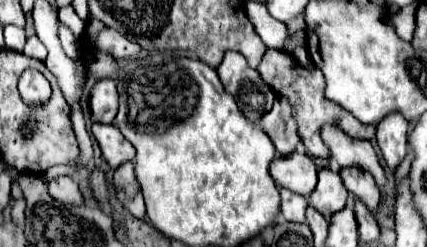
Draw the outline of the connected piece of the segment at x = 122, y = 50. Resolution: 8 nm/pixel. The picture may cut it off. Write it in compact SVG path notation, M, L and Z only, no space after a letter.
M106 28L98 34L96 46L104 52L110 52L114 58L132 58L132 56L138 56L142 50L140 44L128 40L126 36L122 36L112 28Z

